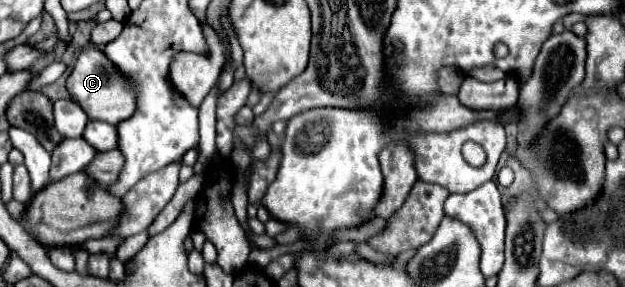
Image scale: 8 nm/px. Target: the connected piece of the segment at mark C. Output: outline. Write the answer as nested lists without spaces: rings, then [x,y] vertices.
[[[83,49],[77,57],[77,63],[67,77],[67,91],[71,99],[87,113],[89,119],[107,121],[111,125],[117,125],[123,119],[129,119],[135,111],[135,97],[129,89],[129,83],[115,71],[111,61],[99,51],[99,49]]]

